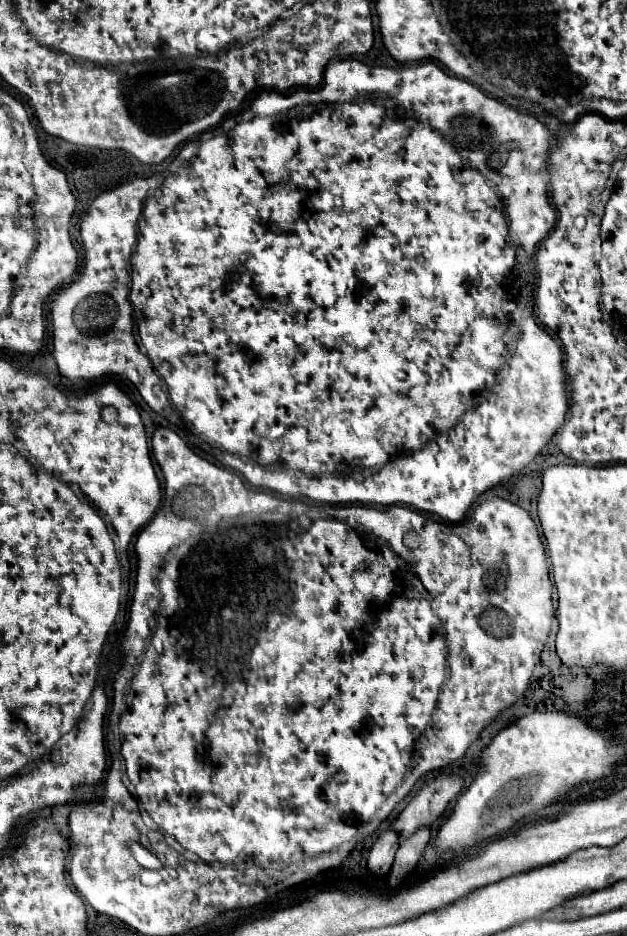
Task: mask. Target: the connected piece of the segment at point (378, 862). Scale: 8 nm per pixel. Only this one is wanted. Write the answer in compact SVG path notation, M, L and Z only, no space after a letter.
M385 831L379 841L373 845L369 859L367 859L367 869L375 877L383 877L389 873L393 865L393 857L397 851L397 835L393 831Z

